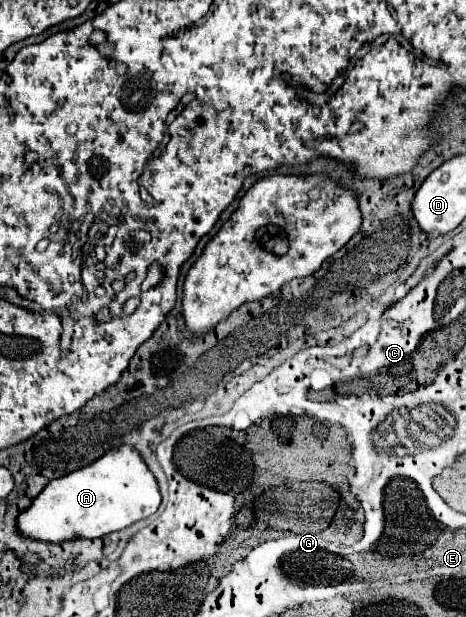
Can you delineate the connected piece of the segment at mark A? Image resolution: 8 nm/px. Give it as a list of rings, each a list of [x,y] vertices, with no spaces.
[[[117,446],[97,458],[91,466],[51,480],[33,504],[19,514],[19,532],[43,542],[63,542],[73,538],[101,538],[123,530],[137,520],[157,512],[161,494],[155,476],[133,446]]]

